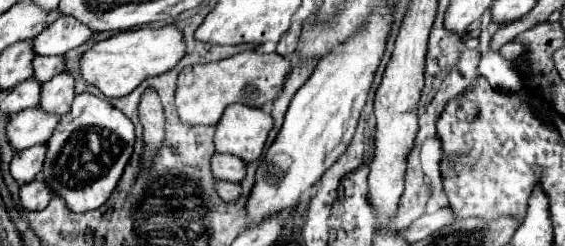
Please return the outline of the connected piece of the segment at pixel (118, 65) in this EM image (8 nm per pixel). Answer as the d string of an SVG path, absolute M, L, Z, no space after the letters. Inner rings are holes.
M174 24L162 28L126 30L94 44L94 48L88 50L80 60L80 76L88 84L100 88L104 96L120 98L128 96L148 76L160 76L174 70L184 56L186 56L186 42L182 30L178 30Z

